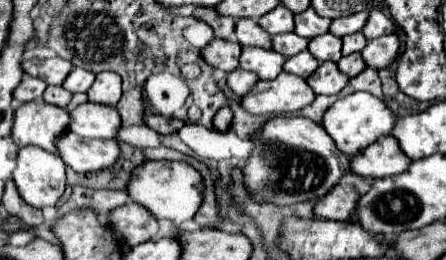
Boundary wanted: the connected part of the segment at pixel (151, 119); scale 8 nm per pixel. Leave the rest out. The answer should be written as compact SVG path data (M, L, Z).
M145 114L145 124L149 124L149 128L153 128L159 134L173 134L177 132L185 122L177 120L177 118L163 118L163 116L153 116L153 114Z

